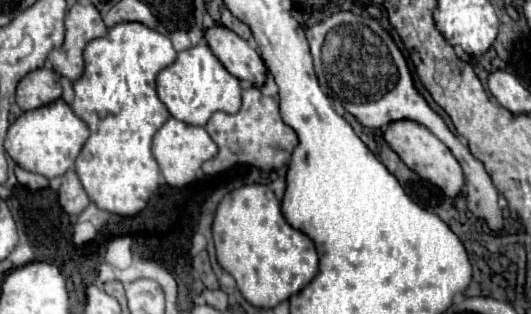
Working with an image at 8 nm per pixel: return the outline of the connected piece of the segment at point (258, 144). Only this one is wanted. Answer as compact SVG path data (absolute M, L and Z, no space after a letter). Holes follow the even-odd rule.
M250 87L242 93L242 107L240 107L238 115L214 113L210 117L210 121L206 123L206 129L218 145L218 157L214 157L202 165L202 171L206 175L222 173L228 167L234 167L236 163L254 165L264 171L280 169L290 161L290 155L292 155L294 147L298 145L298 137L296 137L294 129L288 127L280 117L278 103L272 97L262 95L256 87ZM216 167L226 167L226 169L216 169Z

